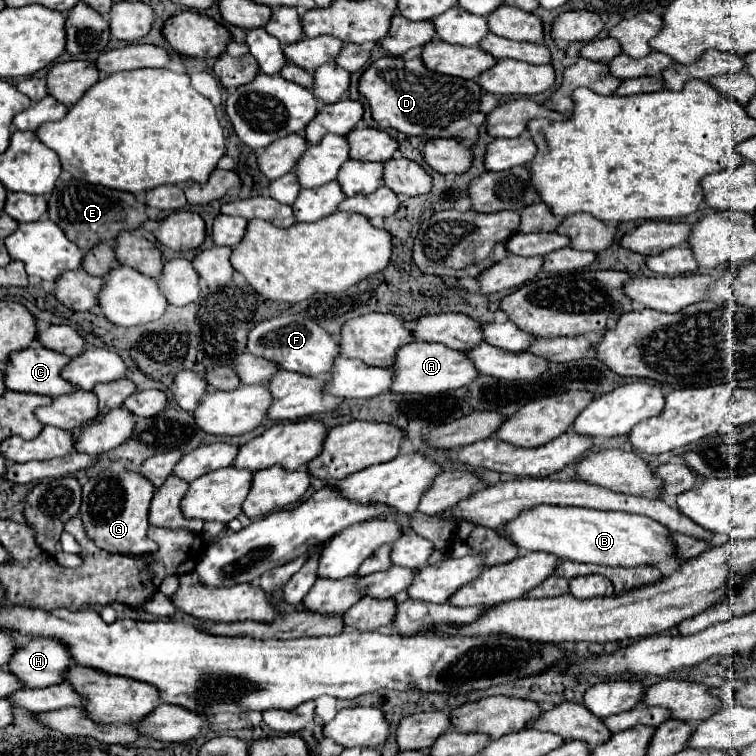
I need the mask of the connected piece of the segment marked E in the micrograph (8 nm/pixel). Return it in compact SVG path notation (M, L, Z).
M59 181L49 197L49 219L55 221L73 243L81 247L81 251L93 249L101 241L117 239L123 231L139 229L149 217L145 213L147 205L139 201L133 193L107 189L103 185L91 185L87 181Z

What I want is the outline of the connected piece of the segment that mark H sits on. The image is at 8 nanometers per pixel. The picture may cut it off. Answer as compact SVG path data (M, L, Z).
M37 637L15 647L7 671L15 675L23 687L33 689L63 683L61 675L69 665L73 665L73 661L61 643Z

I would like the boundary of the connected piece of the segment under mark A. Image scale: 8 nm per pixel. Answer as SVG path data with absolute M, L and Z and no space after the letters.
M419 339L397 351L393 369L397 371L397 377L391 387L393 393L425 393L425 395L441 393L441 391L449 391L449 389L467 387L481 375L465 351L451 349L443 343L427 343L427 341L419 341Z

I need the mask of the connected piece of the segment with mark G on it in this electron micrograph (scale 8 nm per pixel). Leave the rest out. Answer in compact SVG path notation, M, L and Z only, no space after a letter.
M107 471L99 473L95 479L89 479L83 485L83 501L79 509L79 517L83 521L85 533L93 543L105 551L143 557L157 551L157 545L147 537L147 513L149 499L153 499L155 487L139 473L127 471L119 475L109 475Z

